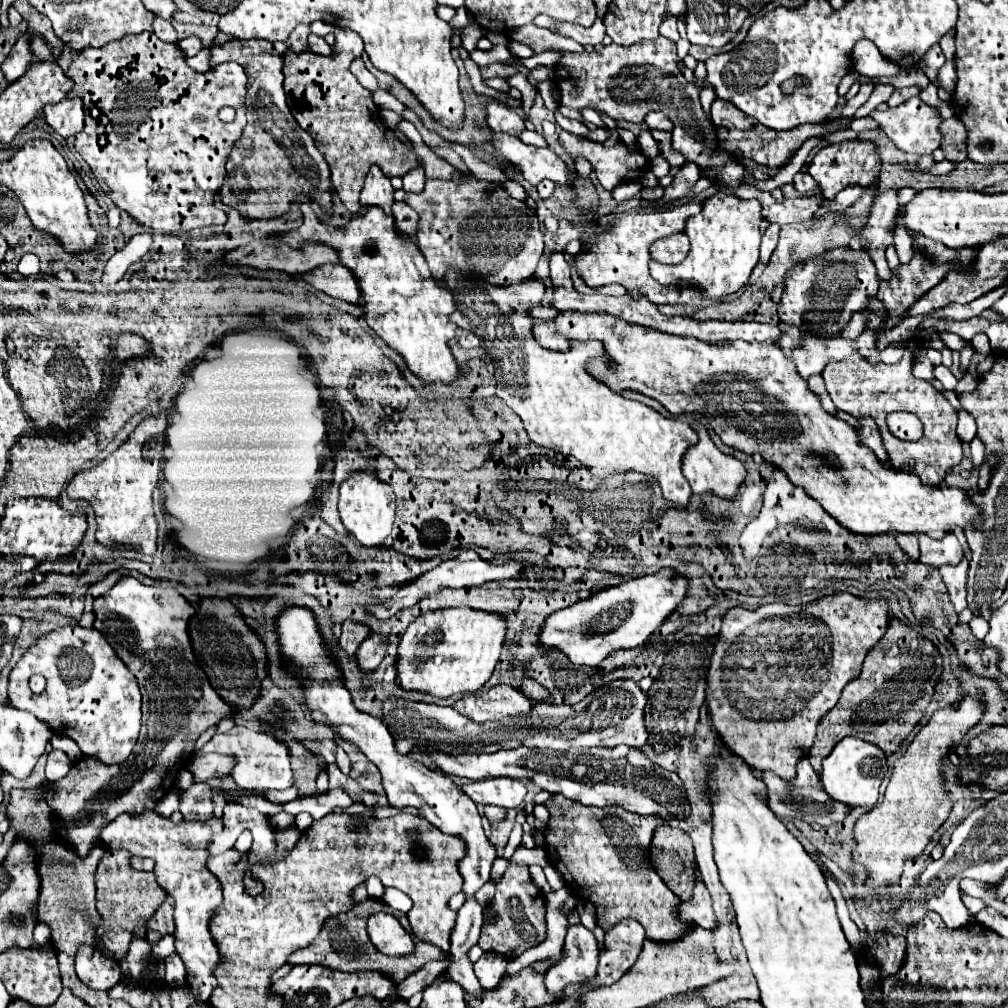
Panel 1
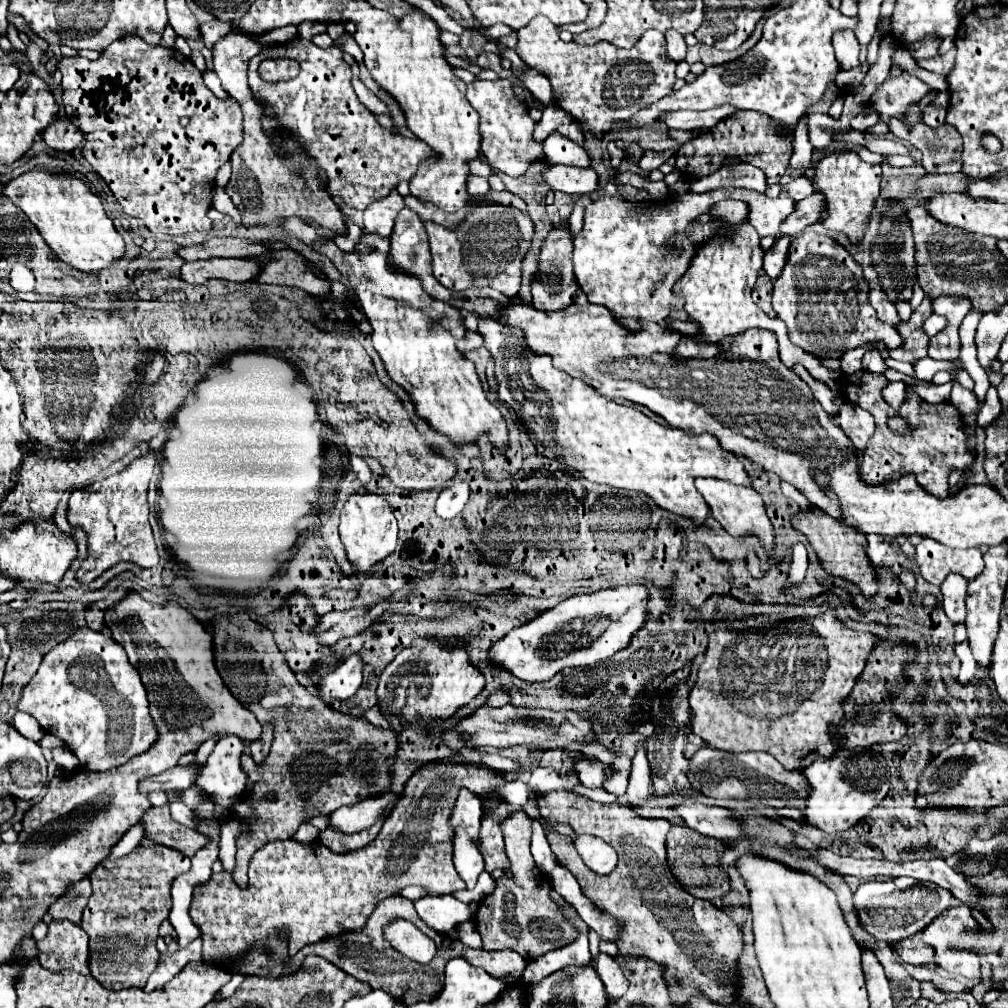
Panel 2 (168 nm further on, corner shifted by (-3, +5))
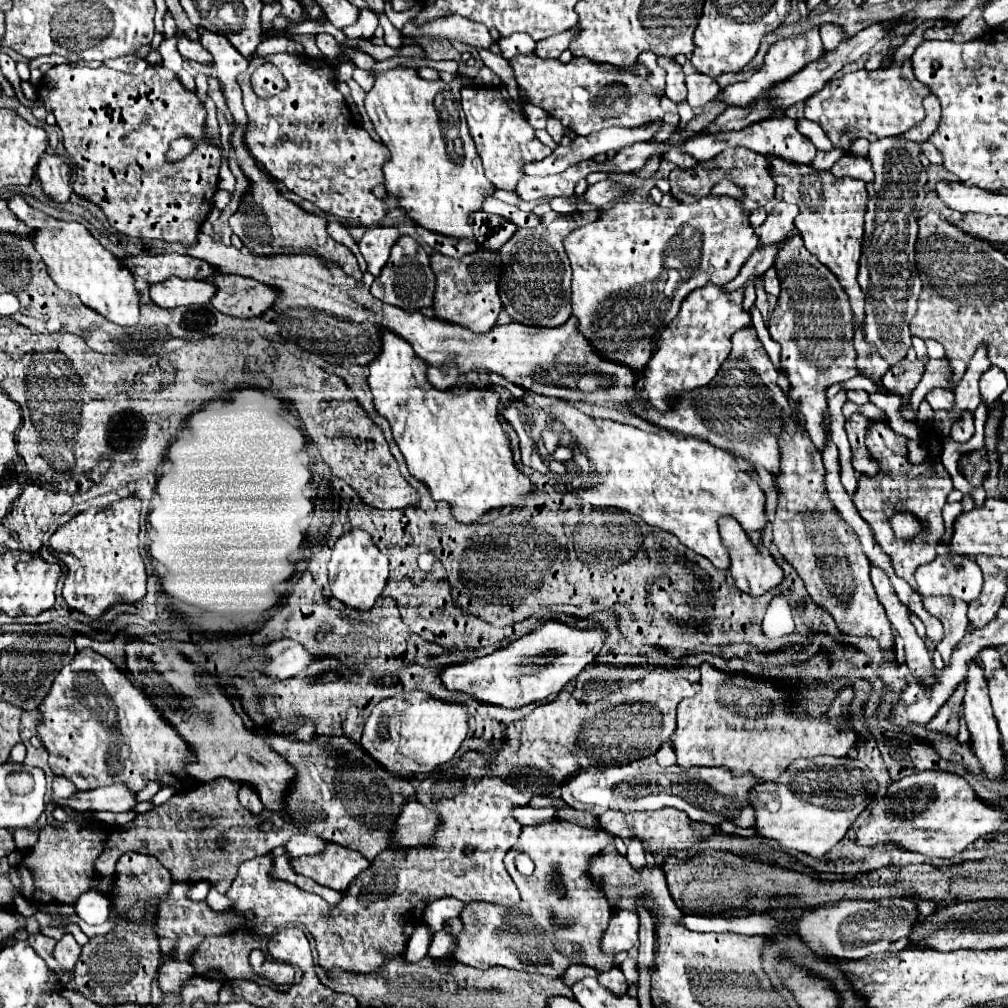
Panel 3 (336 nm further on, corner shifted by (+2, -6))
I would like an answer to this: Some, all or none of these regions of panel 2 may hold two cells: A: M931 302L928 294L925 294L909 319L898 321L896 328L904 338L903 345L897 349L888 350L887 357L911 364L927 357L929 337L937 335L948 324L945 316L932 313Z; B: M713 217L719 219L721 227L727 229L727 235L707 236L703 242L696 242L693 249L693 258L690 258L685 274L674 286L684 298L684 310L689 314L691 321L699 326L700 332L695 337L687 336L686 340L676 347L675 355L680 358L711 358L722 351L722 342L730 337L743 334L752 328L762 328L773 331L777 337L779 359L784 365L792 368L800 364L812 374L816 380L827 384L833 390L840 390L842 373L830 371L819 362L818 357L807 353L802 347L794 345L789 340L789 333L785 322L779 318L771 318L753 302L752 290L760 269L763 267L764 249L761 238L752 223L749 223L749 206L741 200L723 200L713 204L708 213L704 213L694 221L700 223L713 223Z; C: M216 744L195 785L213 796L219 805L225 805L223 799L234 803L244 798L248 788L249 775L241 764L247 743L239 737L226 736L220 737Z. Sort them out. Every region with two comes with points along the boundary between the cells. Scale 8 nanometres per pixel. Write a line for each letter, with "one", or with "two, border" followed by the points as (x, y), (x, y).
A: two, border (932, 313), (921, 326), (922, 331), (928, 337)
B: one
C: one

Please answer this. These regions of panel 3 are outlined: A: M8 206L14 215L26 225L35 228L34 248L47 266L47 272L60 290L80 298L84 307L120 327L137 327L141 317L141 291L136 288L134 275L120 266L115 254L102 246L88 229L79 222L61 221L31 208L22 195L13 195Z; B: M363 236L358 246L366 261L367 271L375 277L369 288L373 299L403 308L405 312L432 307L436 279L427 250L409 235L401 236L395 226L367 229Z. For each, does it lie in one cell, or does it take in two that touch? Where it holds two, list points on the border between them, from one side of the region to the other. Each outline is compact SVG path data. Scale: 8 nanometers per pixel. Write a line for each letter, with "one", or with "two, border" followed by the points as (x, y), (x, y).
A: one
B: two, border (401, 236), (391, 248), (387, 261), (375, 277)

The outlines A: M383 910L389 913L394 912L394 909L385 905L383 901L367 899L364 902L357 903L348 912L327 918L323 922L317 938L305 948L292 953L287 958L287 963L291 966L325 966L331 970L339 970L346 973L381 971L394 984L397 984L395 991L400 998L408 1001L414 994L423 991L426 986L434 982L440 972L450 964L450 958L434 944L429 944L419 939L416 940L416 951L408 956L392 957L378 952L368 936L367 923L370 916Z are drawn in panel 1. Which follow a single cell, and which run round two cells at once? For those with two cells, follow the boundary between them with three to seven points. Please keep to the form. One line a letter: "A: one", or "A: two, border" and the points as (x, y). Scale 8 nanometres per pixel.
A: two, border (446, 955), (442, 959), (427, 961), (397, 985)

